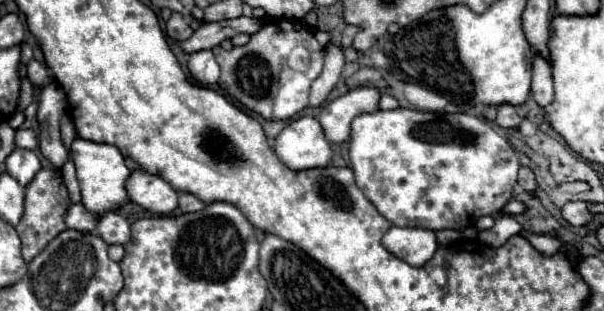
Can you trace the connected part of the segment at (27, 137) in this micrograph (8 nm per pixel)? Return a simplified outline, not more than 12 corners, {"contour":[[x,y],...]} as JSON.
{"contour":[[16,130],[16,146],[36,150],[34,130]]}

